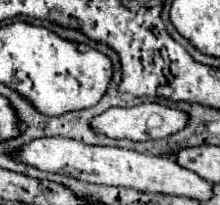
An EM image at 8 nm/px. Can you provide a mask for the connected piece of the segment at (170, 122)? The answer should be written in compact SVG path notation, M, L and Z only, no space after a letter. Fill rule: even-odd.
M143 103L131 109L123 109L123 107L111 107L105 113L101 113L99 117L93 119L91 127L97 133L103 133L111 139L131 139L131 141L147 141L151 139L163 139L169 137L177 131L181 131L185 125L189 123L189 115L185 111L179 109L171 109L171 107L163 107L159 103Z

